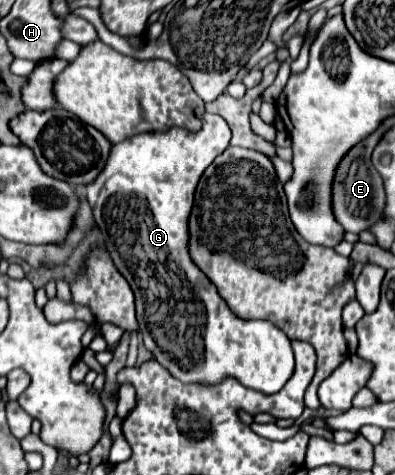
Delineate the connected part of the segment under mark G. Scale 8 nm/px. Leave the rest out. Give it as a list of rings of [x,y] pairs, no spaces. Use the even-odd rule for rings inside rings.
[[[203,114],[203,126],[195,134],[175,126],[167,132],[131,136],[111,146],[105,168],[87,184],[87,200],[117,270],[135,292],[139,332],[151,356],[183,384],[215,386],[225,378],[235,378],[245,388],[277,394],[293,376],[295,358],[291,340],[267,320],[239,320],[219,298],[211,280],[189,260],[187,252],[187,216],[193,206],[195,186],[203,170],[229,146],[229,140],[231,130],[227,122],[215,114]]]

